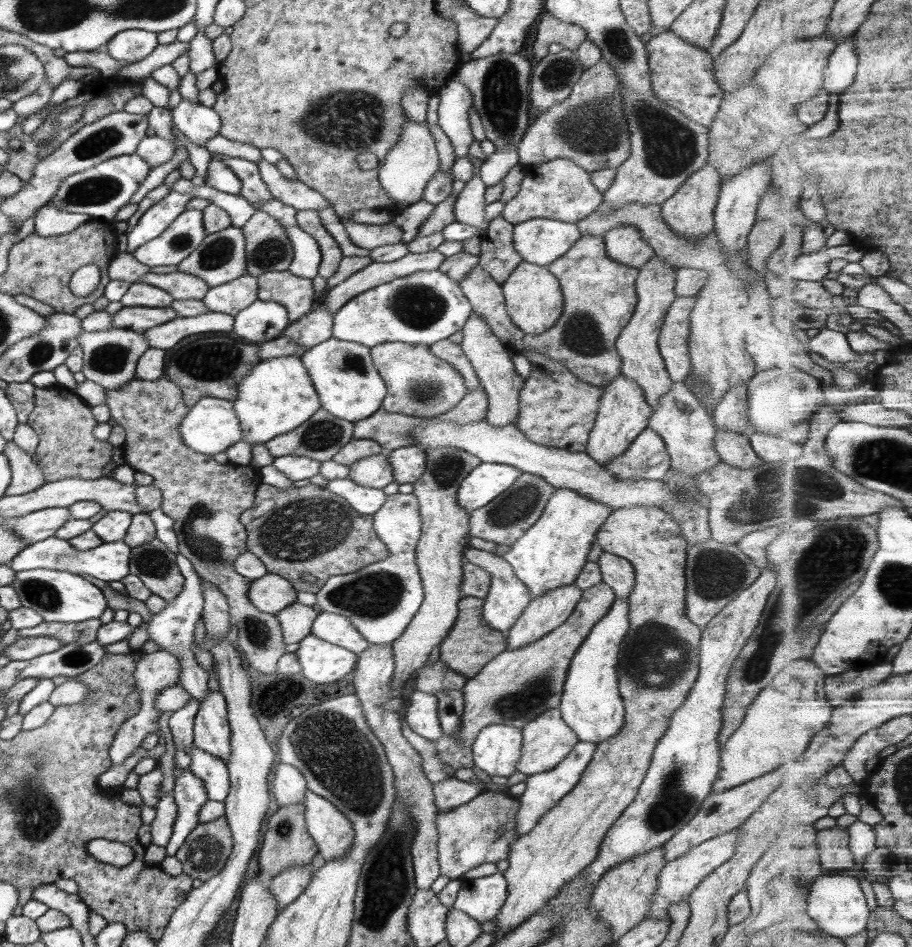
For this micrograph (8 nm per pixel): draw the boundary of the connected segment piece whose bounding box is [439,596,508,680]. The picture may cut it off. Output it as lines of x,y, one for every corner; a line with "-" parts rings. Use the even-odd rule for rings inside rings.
474,596
462,597
458,602
458,616
440,643
439,659
441,662
446,664
448,670
464,676
467,680
477,676
487,662
508,649
507,635
494,630
484,620
483,605
482,599
474,598

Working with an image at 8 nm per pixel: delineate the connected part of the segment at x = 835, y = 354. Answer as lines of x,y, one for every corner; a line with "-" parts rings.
830,327
812,333
810,349
832,362
852,362
859,360
861,356
852,349
845,330
839,331

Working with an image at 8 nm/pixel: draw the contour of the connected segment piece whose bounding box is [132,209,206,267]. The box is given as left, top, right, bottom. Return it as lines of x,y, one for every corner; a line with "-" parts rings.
186,209
160,236
139,246
132,256
149,267
176,266
204,240
205,235
203,212

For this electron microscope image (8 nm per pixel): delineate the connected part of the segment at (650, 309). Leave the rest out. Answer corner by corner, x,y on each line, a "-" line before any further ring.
653,256
642,268
636,279
638,300
628,325
616,339
616,348
621,358
621,374
628,380
633,380
642,390
646,402
653,407
658,406
660,399
672,386
673,380
660,354
658,339
665,314
677,297
675,293
676,269
660,256

